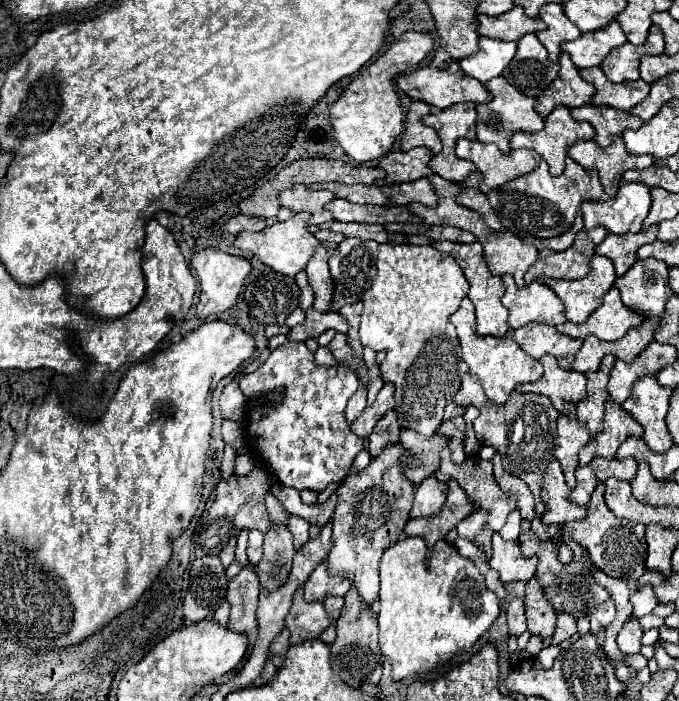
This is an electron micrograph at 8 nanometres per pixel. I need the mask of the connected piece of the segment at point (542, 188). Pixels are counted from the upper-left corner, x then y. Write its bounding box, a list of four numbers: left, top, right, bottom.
[487,158,603,238]

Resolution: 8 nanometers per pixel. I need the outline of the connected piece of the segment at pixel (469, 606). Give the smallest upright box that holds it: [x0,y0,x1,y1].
[379,538,499,680]

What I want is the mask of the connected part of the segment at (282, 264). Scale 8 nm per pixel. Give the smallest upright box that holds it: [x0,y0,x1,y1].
[235,212,323,276]

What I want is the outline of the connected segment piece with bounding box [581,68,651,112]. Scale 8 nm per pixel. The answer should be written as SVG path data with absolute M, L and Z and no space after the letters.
M589 68L589 70L581 70L581 76L591 82L595 86L595 96L593 96L593 104L597 106L609 106L609 108L617 108L621 112L629 112L631 108L635 108L639 102L643 102L649 94L649 84L645 84L645 80L637 80L637 82L621 82L621 84L613 84L605 78L605 74L601 72L601 68Z

